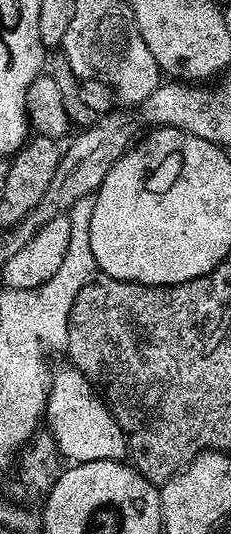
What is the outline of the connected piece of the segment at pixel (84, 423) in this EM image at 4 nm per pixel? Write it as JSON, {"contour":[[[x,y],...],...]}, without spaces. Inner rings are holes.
{"contour":[[[64,366],[52,372],[43,416],[44,422],[49,422],[47,431],[57,443],[58,452],[74,464],[104,459],[124,460],[127,455],[125,435],[105,400],[95,393],[93,384],[86,381],[77,367]]]}

